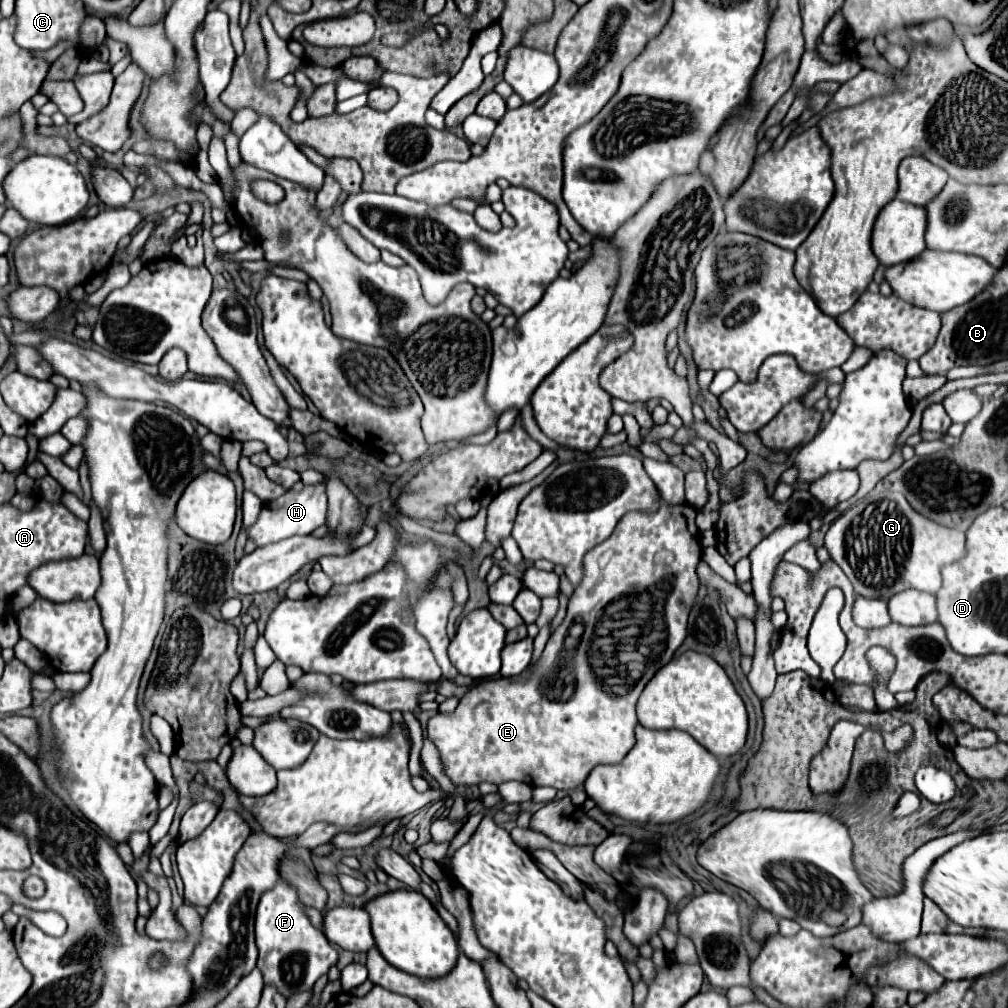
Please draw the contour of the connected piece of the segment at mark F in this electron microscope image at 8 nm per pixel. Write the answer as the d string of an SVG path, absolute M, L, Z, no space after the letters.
M279 880L273 890L267 890L257 906L255 938L259 948L257 968L263 972L265 984L277 986L277 990L289 998L295 992L311 990L321 974L327 974L329 966L337 962L337 952L329 946L329 940L311 926L303 902L299 902L297 888Z

